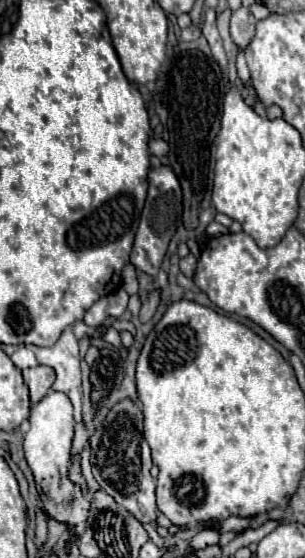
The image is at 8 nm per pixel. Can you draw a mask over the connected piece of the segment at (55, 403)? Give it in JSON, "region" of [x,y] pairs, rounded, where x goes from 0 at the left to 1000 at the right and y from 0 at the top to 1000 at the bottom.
{"region":[[[164,697],[138,719],[105,726],[92,754],[98,754],[98,772],[79,780],[79,815],[111,855],[125,855],[138,880],[151,884],[151,894],[144,894],[151,919],[190,934],[216,934],[243,941],[236,955],[262,959],[282,948],[282,919],[295,901],[289,894],[275,894],[262,876],[236,869],[223,858],[230,801],[243,783],[236,722],[223,719],[223,711],[210,711],[210,704]]]}

